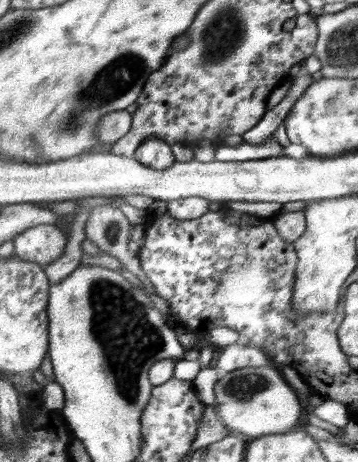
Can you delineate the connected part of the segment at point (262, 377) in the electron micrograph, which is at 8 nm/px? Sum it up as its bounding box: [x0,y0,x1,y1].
[215,367,301,435]

